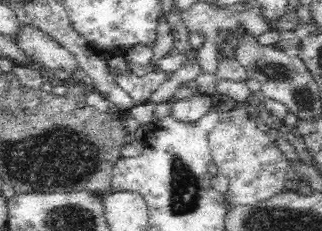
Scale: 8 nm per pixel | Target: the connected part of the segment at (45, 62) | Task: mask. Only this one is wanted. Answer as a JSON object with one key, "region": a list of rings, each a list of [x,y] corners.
{"region":[[[34,25],[22,27],[18,48],[30,56],[36,68],[62,68],[72,73],[79,68],[76,58],[68,49],[59,45],[52,37],[35,28]]]}

